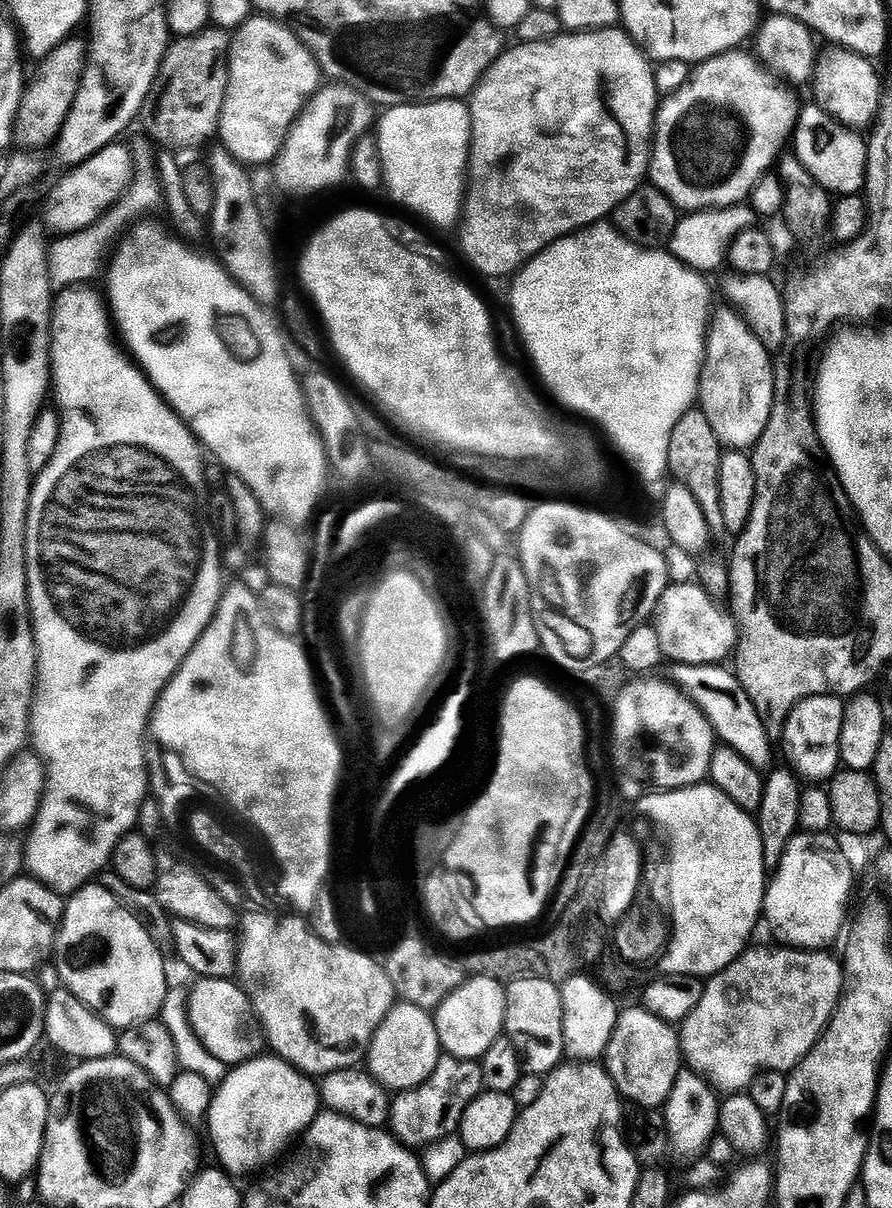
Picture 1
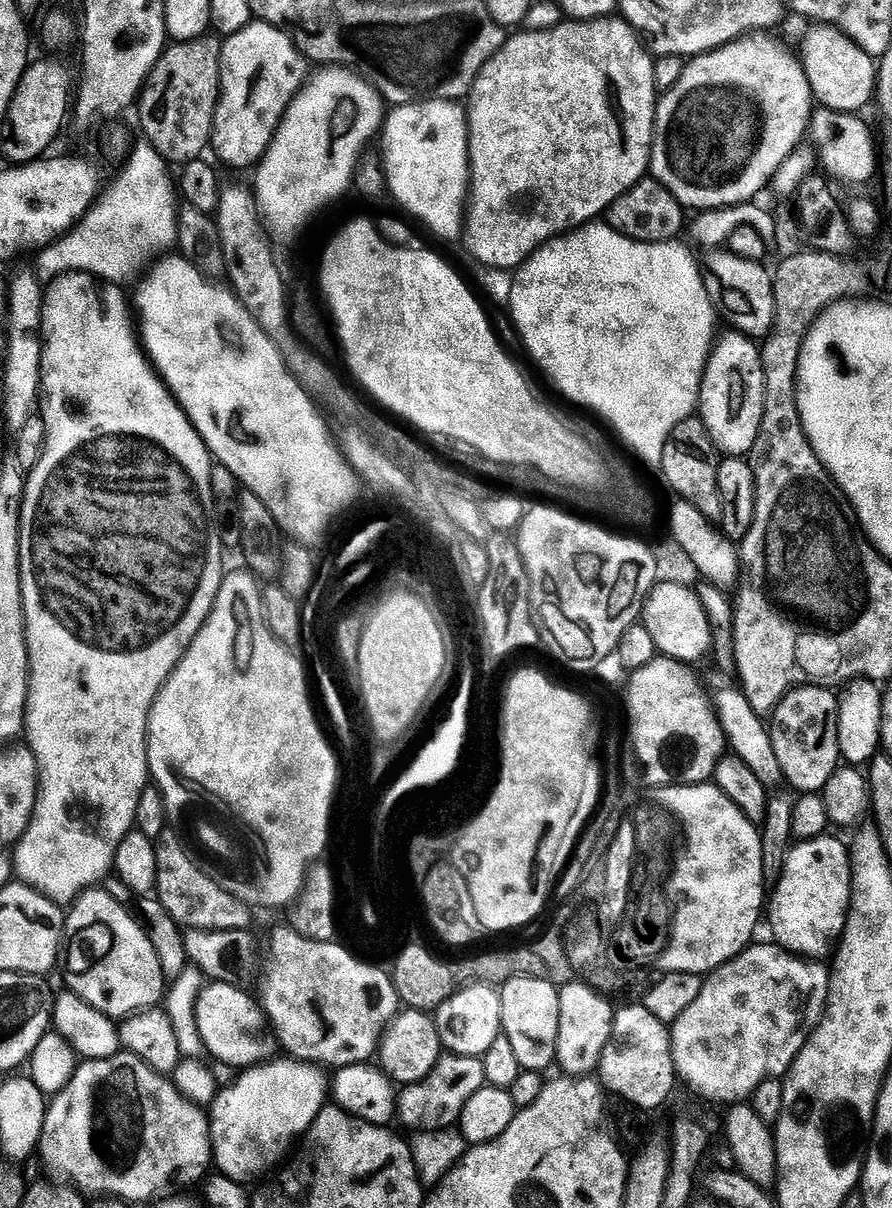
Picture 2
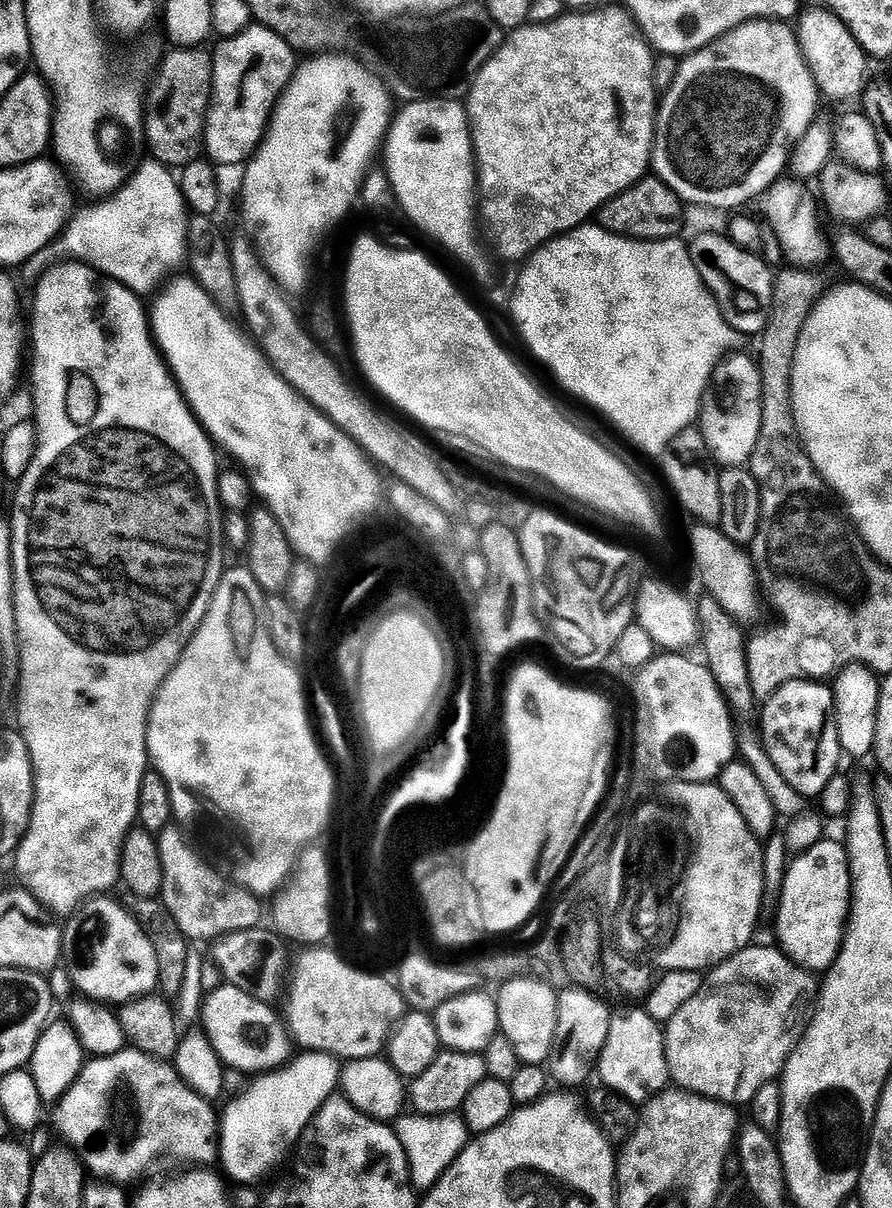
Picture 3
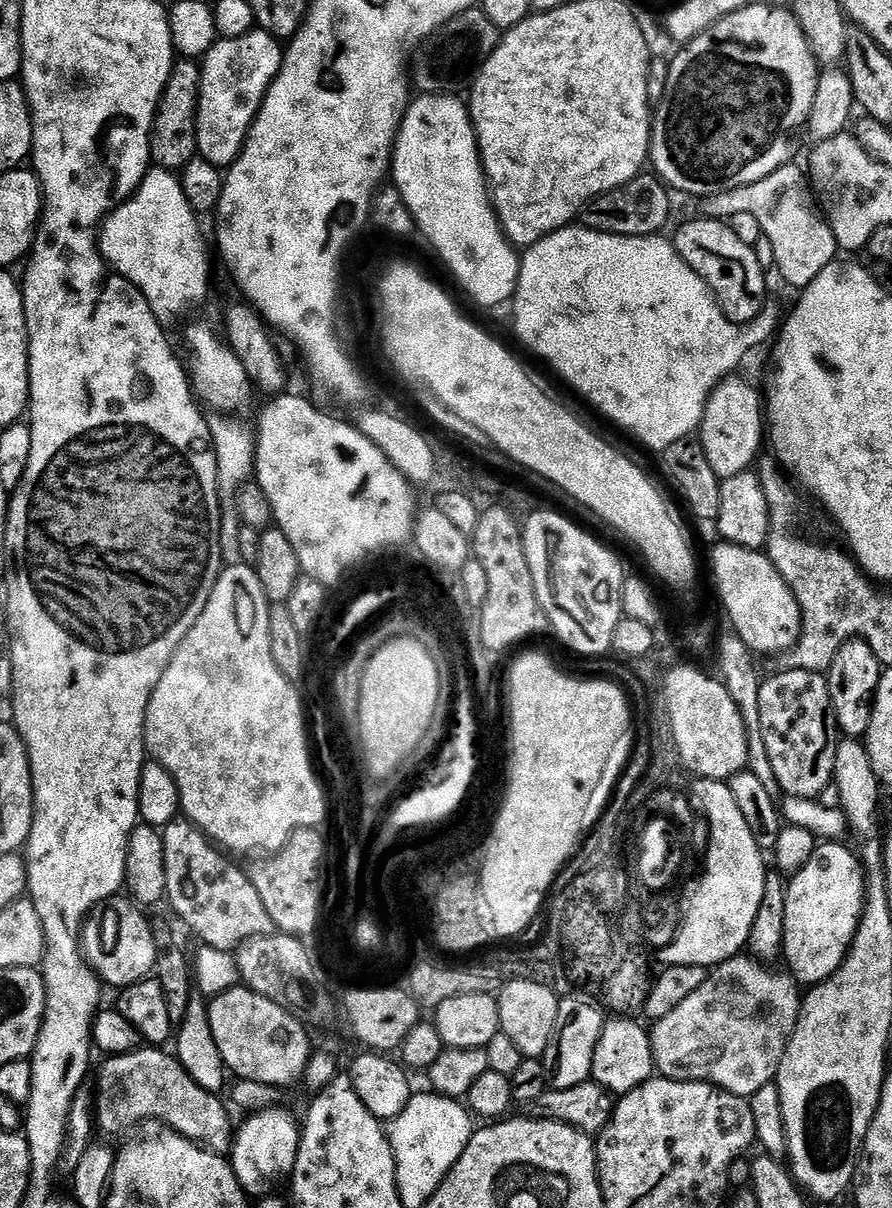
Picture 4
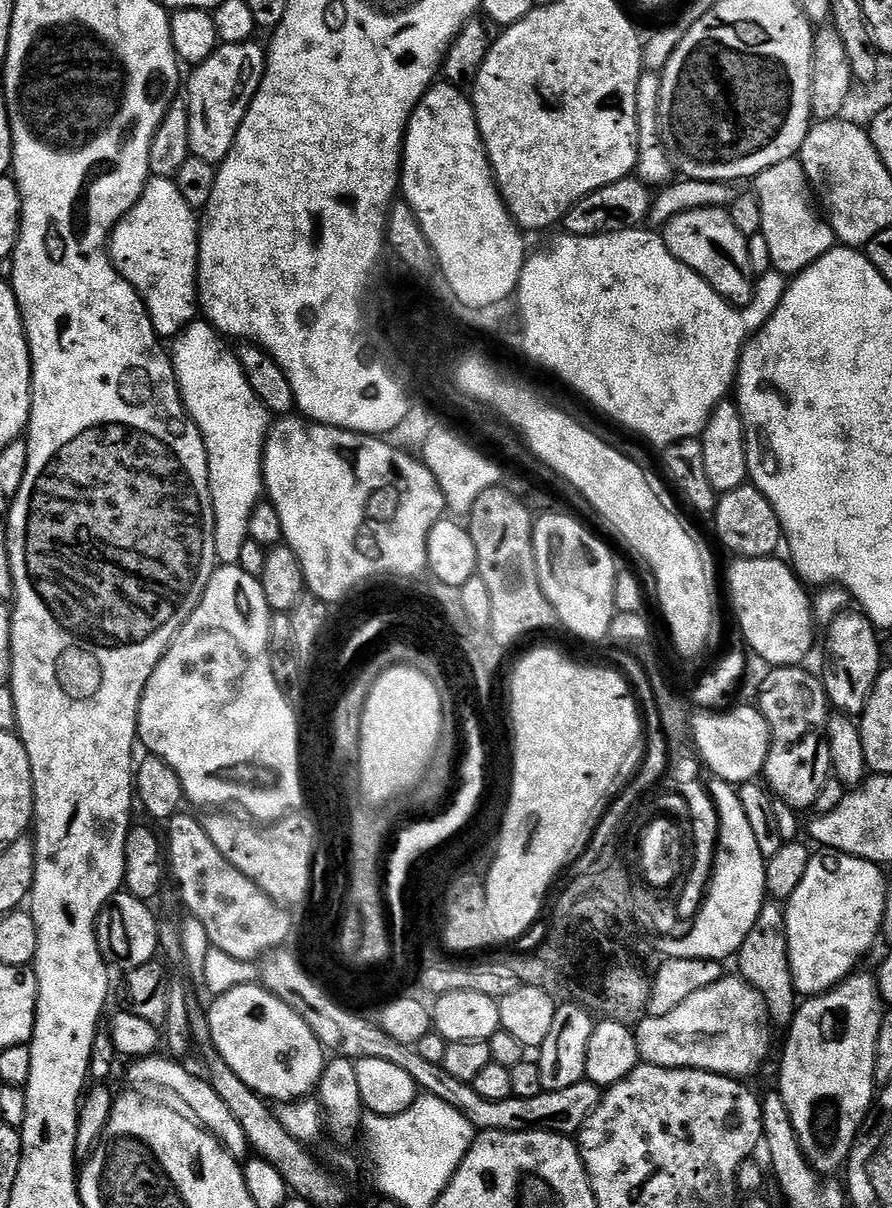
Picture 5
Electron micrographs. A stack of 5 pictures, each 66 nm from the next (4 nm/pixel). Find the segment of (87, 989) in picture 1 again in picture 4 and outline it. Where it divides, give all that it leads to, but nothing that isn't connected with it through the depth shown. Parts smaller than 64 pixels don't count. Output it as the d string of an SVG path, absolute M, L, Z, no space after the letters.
M113 898L99 905L100 921L89 919L82 948L93 972L105 985L113 984L116 990L129 988L140 980L147 980L156 967L156 936L153 927L141 909L131 899Z

